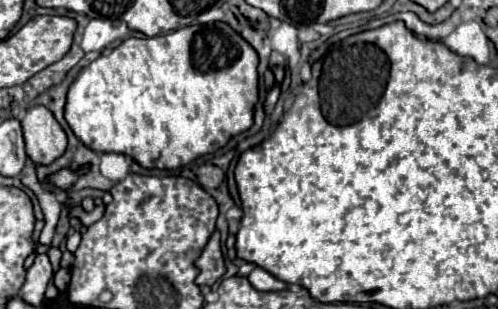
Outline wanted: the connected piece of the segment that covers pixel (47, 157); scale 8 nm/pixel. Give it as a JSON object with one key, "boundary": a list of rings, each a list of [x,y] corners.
{"boundary":[[[32,106],[20,120],[26,140],[26,154],[34,164],[52,164],[64,154],[68,138],[46,106]]]}

